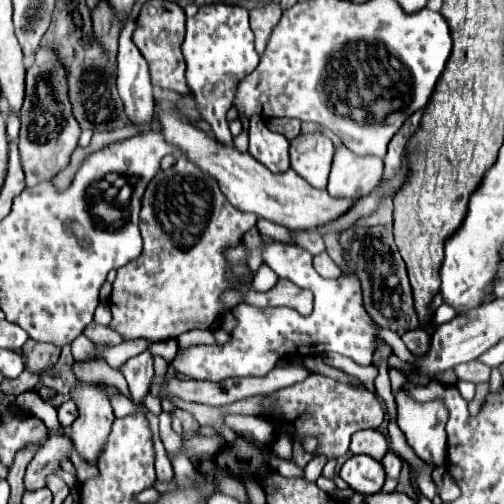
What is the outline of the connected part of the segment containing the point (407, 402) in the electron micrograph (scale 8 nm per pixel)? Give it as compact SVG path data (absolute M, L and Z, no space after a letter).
M403 386L397 396L397 424L403 430L407 444L415 450L421 460L429 460L435 466L445 462L445 424L447 424L447 406L439 404L419 404L411 396L403 396Z

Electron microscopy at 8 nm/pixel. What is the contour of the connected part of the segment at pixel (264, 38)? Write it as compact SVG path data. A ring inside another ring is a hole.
M279 3L267 4L264 7L255 8L249 12L250 27L254 33L254 46L257 54L263 54L269 41L271 30L280 20L282 10Z

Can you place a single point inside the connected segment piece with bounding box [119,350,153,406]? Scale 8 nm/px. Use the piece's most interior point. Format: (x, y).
(138, 371)

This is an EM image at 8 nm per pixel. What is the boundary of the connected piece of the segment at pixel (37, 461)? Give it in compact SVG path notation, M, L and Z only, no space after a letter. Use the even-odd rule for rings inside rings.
M57 432L51 434L41 448L37 450L35 458L29 462L27 472L25 472L25 488L27 490L37 490L45 486L45 478L53 474L59 466L61 460L67 460L67 452L71 452L73 442L67 432Z

